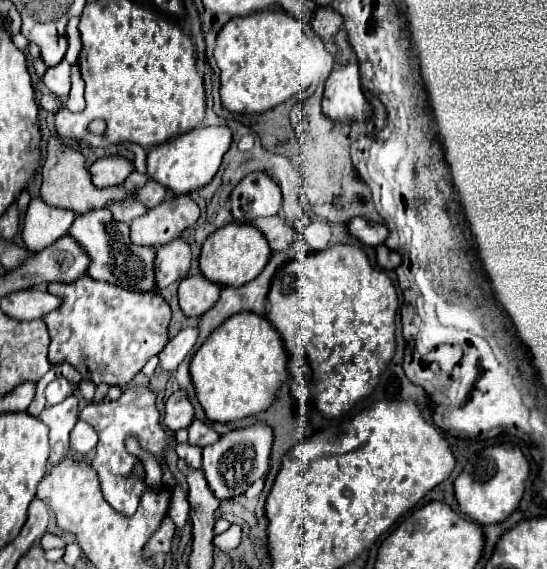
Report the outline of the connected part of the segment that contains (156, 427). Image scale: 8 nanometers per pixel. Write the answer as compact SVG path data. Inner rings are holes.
M138 386L138 388L124 390L124 394L114 402L108 402L108 400L104 400L100 404L90 402L80 412L80 420L88 422L100 436L92 466L98 470L104 498L106 498L106 502L110 502L110 506L114 506L114 510L118 510L118 512L122 512L126 516L136 512L140 496L144 492L144 480L138 478L132 472L134 464L140 462L140 458L126 452L126 446L124 446L126 436L128 434L138 434L140 448L146 450L146 452L152 452L160 462L162 462L164 450L168 448L168 440L170 440L170 436L160 426L160 414L158 414L154 402L156 402L156 394L150 388Z

